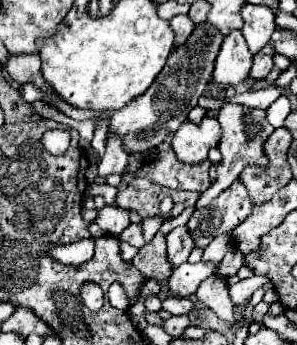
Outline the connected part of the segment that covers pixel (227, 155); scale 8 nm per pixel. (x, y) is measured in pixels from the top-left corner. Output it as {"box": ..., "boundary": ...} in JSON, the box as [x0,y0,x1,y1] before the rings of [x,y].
{"box":[197,104,275,208],"boundary":[[[223,104],[221,110],[219,110],[219,122],[221,122],[221,128],[223,128],[223,136],[221,136],[221,142],[219,142],[219,150],[221,150],[221,164],[217,168],[217,176],[215,176],[215,182],[211,184],[209,190],[205,190],[201,194],[201,198],[197,200],[197,208],[201,206],[207,206],[215,196],[219,196],[219,192],[223,192],[225,188],[231,186],[233,180],[237,180],[239,172],[243,172],[243,168],[247,164],[259,164],[259,166],[267,166],[267,156],[263,152],[263,140],[269,136],[271,130],[275,130],[267,118],[265,118],[265,110],[253,110],[253,108],[247,108],[243,104]]]}

